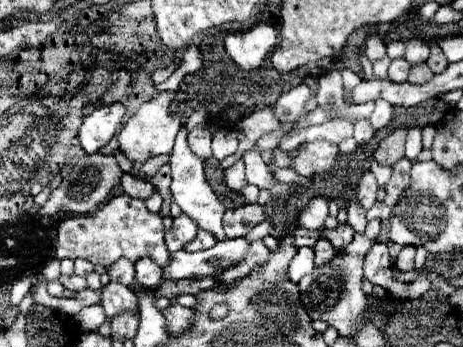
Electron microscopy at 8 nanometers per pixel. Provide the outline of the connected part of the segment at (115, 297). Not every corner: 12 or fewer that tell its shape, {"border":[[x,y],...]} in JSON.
{"border":[[110,281],[102,293],[106,315],[136,312],[131,289]]}

